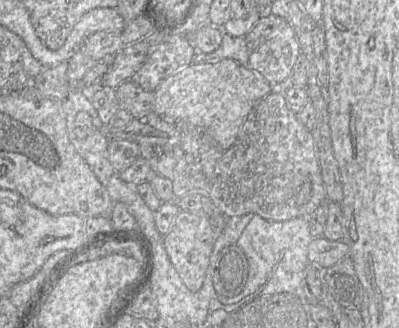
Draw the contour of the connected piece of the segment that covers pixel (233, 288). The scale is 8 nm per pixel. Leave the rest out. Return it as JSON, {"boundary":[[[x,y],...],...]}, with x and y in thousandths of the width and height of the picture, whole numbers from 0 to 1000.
{"boundary":[[[564,747],[534,759],[516,848],[531,860],[544,902],[594,905],[622,857],[624,796],[612,765],[594,747]]]}

